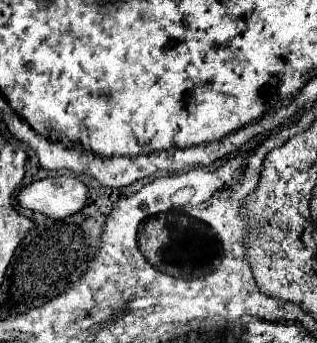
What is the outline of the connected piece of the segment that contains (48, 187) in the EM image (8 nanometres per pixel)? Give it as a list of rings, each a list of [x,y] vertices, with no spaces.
[[[55,176],[37,180],[17,196],[23,208],[41,212],[49,218],[63,220],[87,204],[89,188],[73,176]]]

